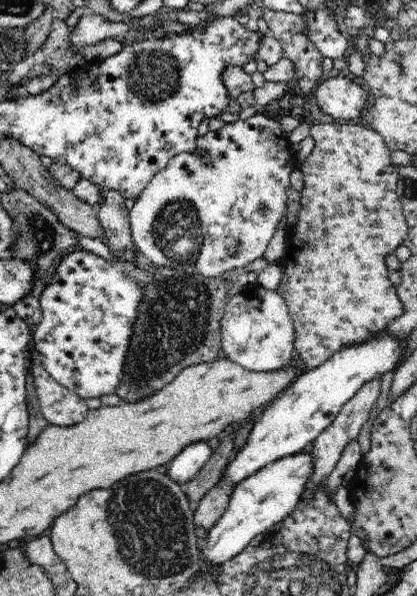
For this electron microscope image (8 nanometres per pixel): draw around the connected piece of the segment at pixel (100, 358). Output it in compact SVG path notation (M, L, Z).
M89 250L72 251L62 257L53 276L39 298L42 319L36 324L31 338L38 361L60 385L84 399L115 393L123 374L125 355L137 316L137 305L143 296L141 283L117 265Z

